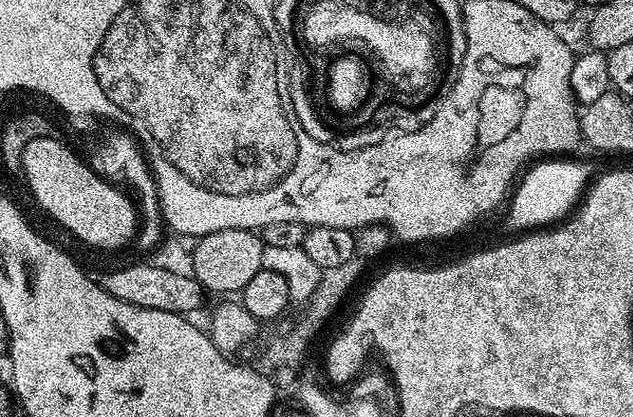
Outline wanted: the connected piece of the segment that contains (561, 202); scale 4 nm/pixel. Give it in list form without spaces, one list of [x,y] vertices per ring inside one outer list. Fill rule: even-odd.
[[[544,158],[533,163],[520,177],[513,189],[508,202],[508,214],[504,220],[505,228],[510,234],[520,234],[525,231],[537,231],[566,220],[583,199],[589,184],[593,181],[597,170],[590,162],[572,160],[576,158]]]

